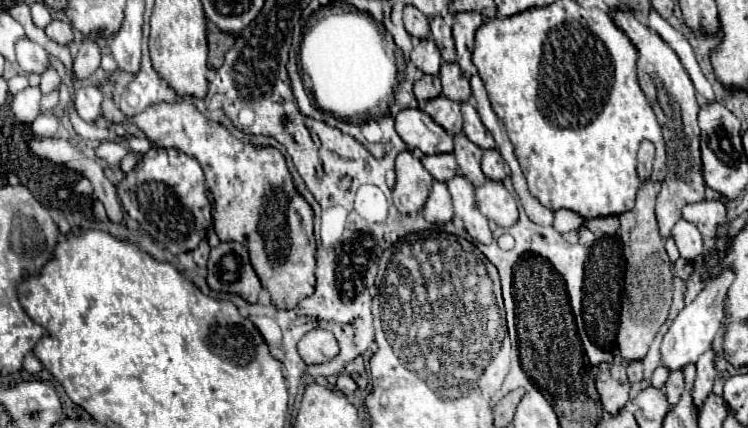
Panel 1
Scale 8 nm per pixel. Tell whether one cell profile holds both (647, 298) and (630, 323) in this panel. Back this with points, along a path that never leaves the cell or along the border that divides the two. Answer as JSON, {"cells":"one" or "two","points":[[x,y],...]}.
{"cells":"one","points":[[644,312]]}

